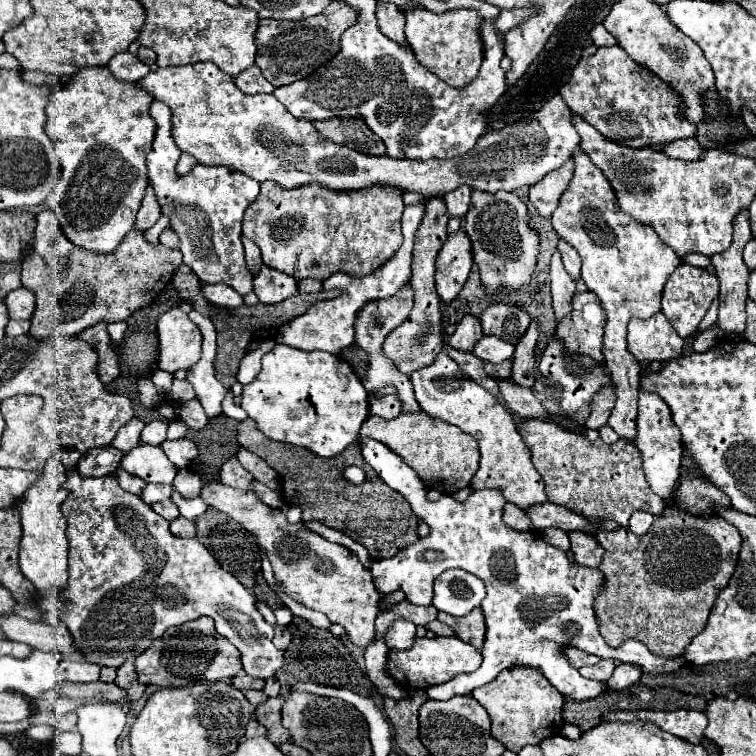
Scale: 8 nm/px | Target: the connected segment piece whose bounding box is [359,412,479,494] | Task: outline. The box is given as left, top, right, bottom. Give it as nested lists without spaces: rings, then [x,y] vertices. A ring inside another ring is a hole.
[[[425,412],[415,414],[401,414],[393,420],[383,420],[379,416],[367,416],[361,430],[361,438],[373,438],[387,444],[393,452],[397,452],[429,486],[437,488],[443,494],[451,494],[453,490],[469,486],[471,476],[479,468],[479,450],[477,440],[453,424],[443,420],[429,418]]]

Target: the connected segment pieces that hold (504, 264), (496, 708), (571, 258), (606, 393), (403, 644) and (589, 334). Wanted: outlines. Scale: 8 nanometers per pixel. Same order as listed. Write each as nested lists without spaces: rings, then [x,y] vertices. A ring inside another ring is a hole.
[[[473,192],[465,230],[471,238],[473,260],[479,266],[481,282],[489,294],[497,288],[519,290],[529,284],[539,254],[539,238],[529,228],[529,222],[525,204],[513,192]]]
[[[507,668],[495,678],[495,682],[473,690],[471,696],[489,712],[491,734],[511,752],[519,752],[527,744],[539,744],[551,734],[555,736],[561,732],[563,694],[559,694],[539,670]]]
[[[563,238],[557,240],[557,250],[559,250],[561,258],[563,258],[565,270],[567,270],[575,280],[579,280],[579,274],[581,274],[581,258],[579,258],[579,254],[577,254],[567,242],[563,242]]]
[[[605,386],[605,388],[595,396],[595,402],[591,404],[591,414],[589,414],[589,418],[585,420],[585,428],[599,430],[601,426],[605,426],[605,424],[607,424],[607,418],[609,418],[609,414],[611,414],[613,404],[615,404],[613,388],[611,388],[611,386]]]
[[[397,620],[391,624],[387,632],[387,646],[407,650],[413,644],[413,636],[415,636],[415,624],[407,620]]]
[[[589,290],[579,292],[573,298],[571,318],[563,318],[563,324],[557,328],[567,350],[581,352],[603,364],[601,342],[603,342],[605,314],[599,306],[599,298]]]

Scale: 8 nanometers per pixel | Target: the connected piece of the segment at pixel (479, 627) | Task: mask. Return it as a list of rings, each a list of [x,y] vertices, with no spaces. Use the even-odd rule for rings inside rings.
[[[481,608],[471,610],[471,614],[467,614],[467,618],[451,618],[449,614],[439,612],[439,614],[437,614],[437,620],[449,624],[461,640],[471,642],[471,644],[477,646],[477,648],[483,646],[485,622],[483,622],[483,610],[481,610]]]

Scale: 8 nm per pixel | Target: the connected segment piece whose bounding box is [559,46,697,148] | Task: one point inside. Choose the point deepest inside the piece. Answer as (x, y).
(626, 103)

